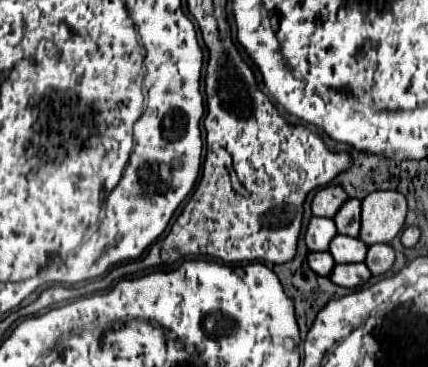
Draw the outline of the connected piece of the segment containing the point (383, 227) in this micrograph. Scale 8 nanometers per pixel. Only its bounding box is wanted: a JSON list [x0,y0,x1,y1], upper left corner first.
[359,192,407,246]

